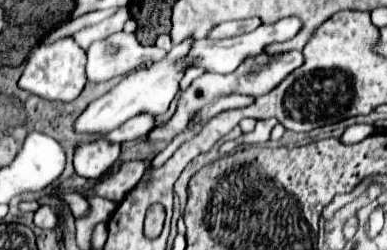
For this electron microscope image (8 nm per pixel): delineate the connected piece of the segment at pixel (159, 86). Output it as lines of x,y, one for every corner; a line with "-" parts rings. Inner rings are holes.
185,38
181,44
173,46
163,60
151,64
149,68
141,68
141,70
135,70
129,76
125,76
117,88
113,88
109,94
97,98
95,102
91,102
91,106
87,106
85,114
75,122
75,130
77,132
95,132
99,136
105,136
107,132
115,130
115,126
121,126
125,120
129,120
141,112
165,114
169,104
173,102
173,98
179,92
179,80
183,78
183,74
189,68
195,66
193,62
185,60
189,56
191,46
193,46
193,38

